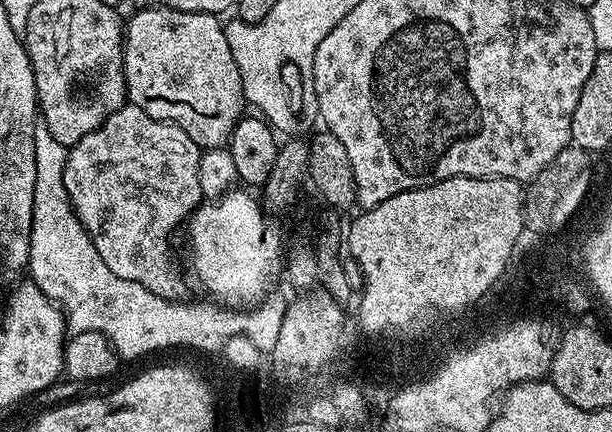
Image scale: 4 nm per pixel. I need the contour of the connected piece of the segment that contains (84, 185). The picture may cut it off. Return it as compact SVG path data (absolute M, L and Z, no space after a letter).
M126 103L116 110L92 134L67 151L64 166L64 184L70 204L80 218L84 230L96 246L96 254L104 258L104 266L128 282L144 286L152 294L166 300L177 301L182 292L182 276L174 269L170 257L170 239L178 224L185 225L194 215L204 197L200 190L200 158L203 149L198 147L180 126L154 120L135 104Z

